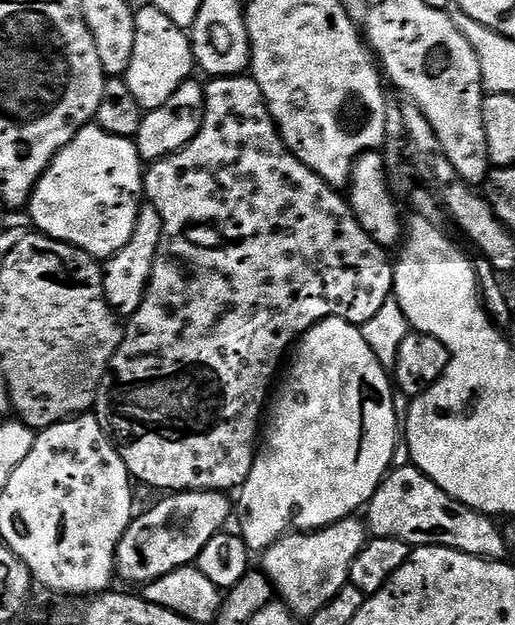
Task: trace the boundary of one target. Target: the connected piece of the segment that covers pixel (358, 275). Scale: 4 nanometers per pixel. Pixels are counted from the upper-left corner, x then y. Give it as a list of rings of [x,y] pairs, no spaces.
[[[247,74],[221,75],[209,78],[204,83],[202,129],[198,129],[194,141],[187,143],[182,150],[167,155],[165,159],[155,160],[145,170],[144,195],[147,202],[154,209],[158,209],[158,213],[162,213],[162,241],[154,257],[154,269],[150,273],[142,305],[138,305],[138,309],[127,320],[123,328],[124,340],[114,353],[104,380],[100,382],[94,414],[108,438],[116,444],[116,450],[124,459],[129,475],[137,484],[145,483],[146,486],[160,491],[158,493],[232,493],[243,487],[246,477],[250,477],[250,469],[256,460],[258,440],[262,435],[262,416],[265,414],[274,380],[290,348],[323,319],[344,319],[348,323],[363,325],[375,317],[382,305],[393,298],[394,263],[391,258],[388,260],[389,252],[379,247],[370,237],[370,233],[366,233],[366,229],[358,225],[352,208],[348,206],[347,198],[337,188],[322,181],[318,173],[302,165],[302,161],[298,161],[296,154],[284,144],[280,130],[268,112],[262,89],[255,79]]]

